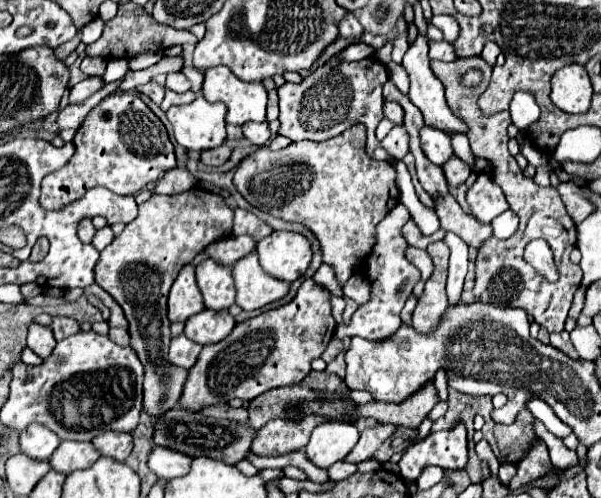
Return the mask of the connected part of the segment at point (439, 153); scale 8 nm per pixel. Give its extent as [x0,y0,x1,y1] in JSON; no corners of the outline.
[421,126,453,166]

